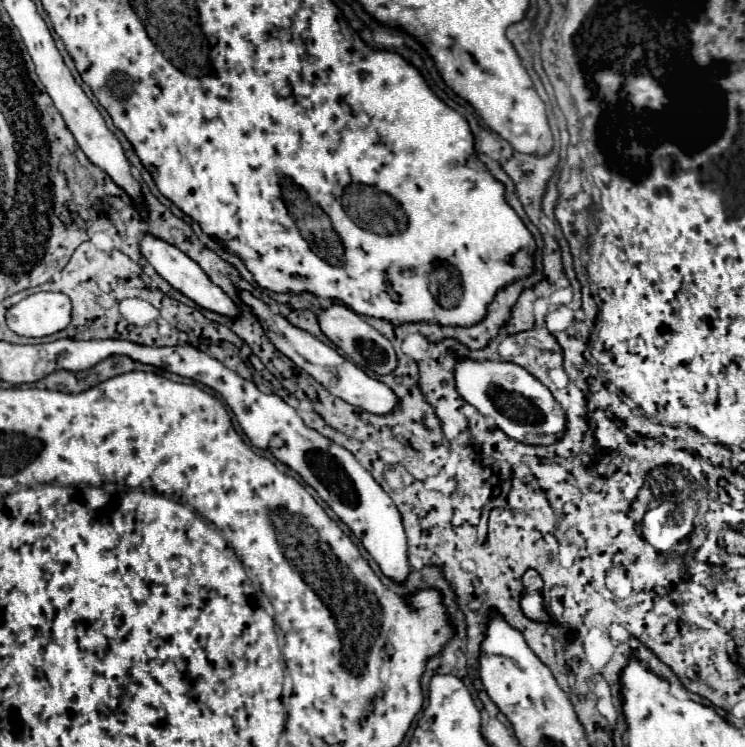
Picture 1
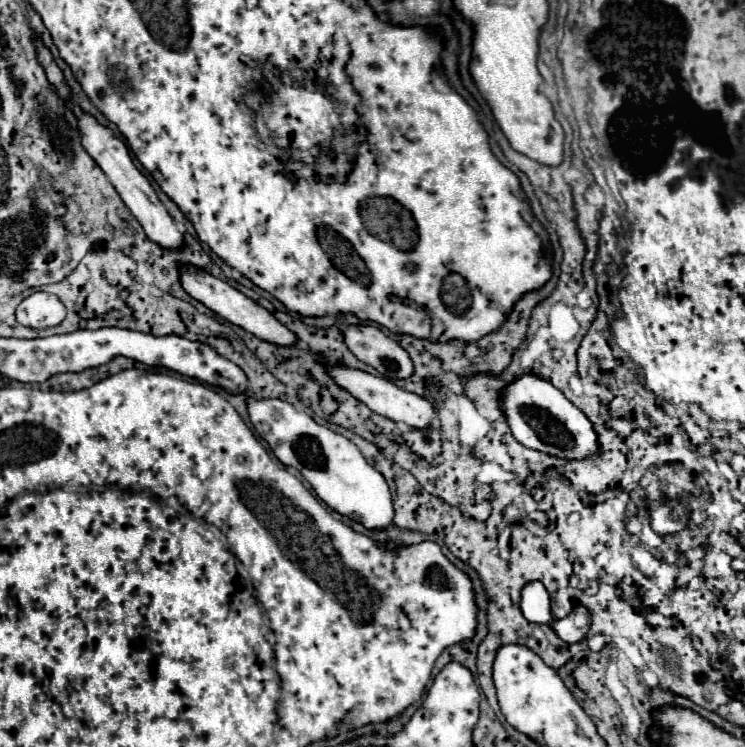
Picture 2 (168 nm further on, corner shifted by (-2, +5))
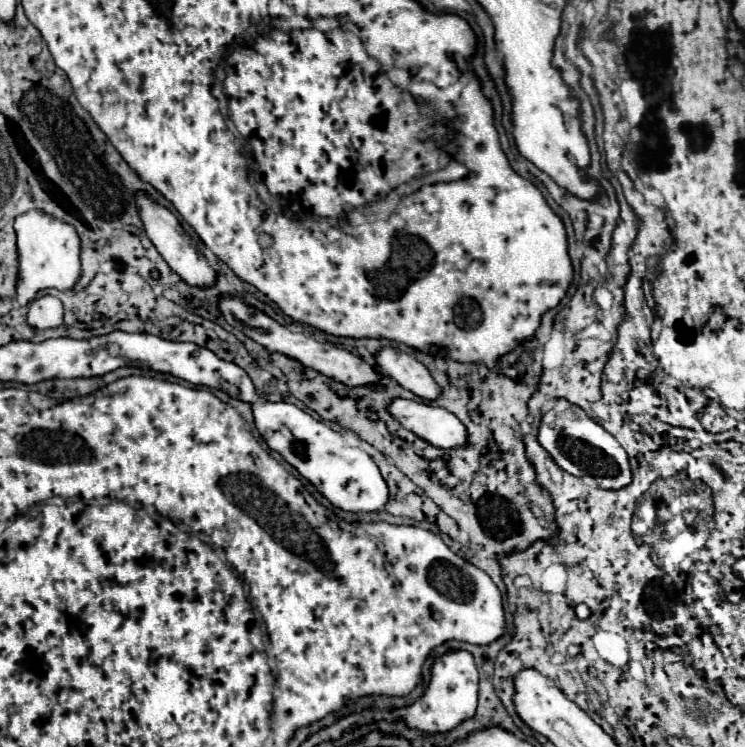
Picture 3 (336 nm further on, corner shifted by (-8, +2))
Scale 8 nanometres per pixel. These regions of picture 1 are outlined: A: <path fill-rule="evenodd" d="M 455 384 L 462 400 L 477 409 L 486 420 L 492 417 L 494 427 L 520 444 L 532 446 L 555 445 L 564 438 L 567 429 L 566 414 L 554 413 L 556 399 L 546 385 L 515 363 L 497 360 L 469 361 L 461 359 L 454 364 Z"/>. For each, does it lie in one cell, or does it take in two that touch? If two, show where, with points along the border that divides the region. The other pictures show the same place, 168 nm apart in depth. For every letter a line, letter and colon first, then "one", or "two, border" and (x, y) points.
A: one

